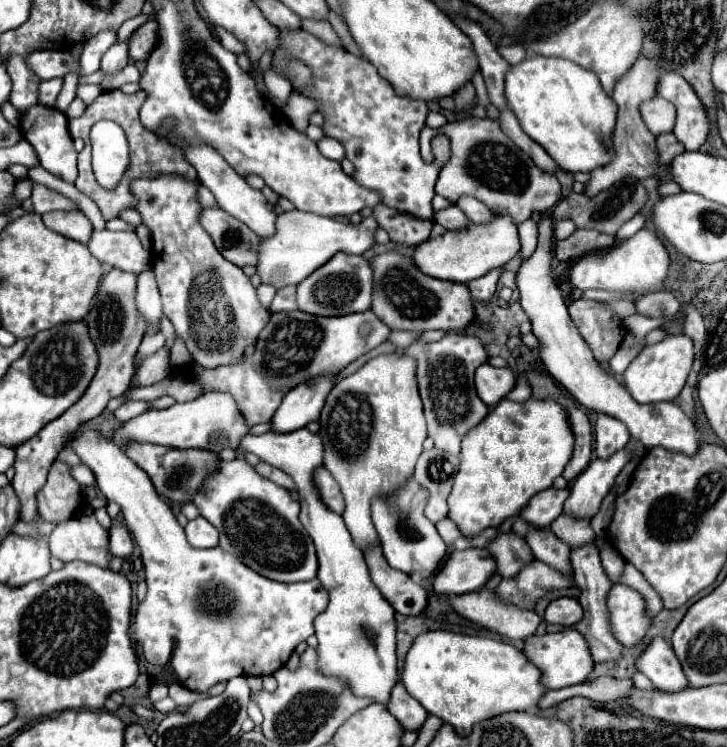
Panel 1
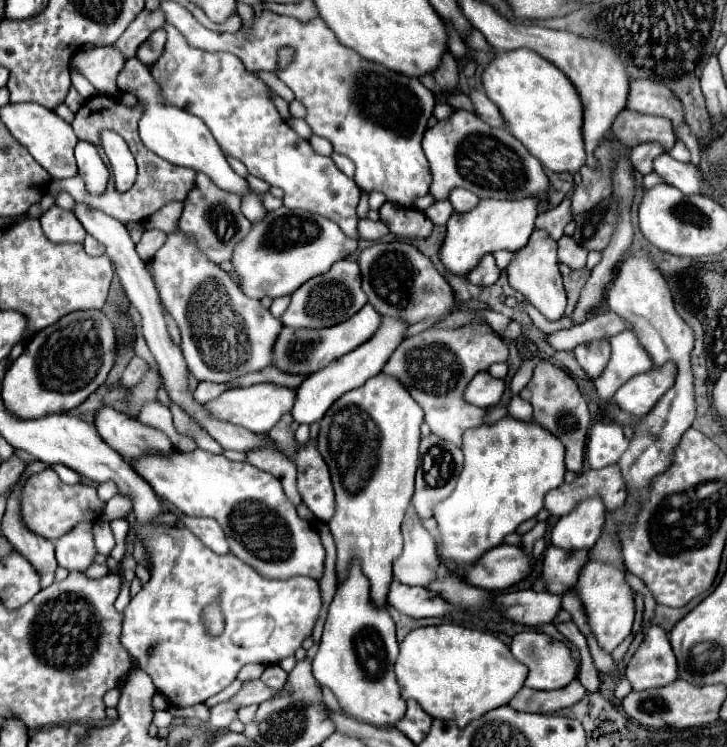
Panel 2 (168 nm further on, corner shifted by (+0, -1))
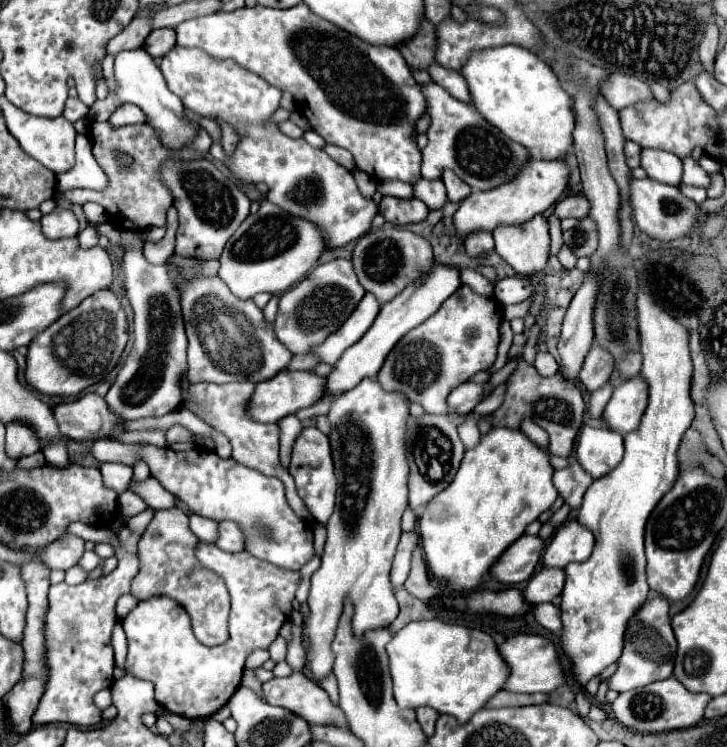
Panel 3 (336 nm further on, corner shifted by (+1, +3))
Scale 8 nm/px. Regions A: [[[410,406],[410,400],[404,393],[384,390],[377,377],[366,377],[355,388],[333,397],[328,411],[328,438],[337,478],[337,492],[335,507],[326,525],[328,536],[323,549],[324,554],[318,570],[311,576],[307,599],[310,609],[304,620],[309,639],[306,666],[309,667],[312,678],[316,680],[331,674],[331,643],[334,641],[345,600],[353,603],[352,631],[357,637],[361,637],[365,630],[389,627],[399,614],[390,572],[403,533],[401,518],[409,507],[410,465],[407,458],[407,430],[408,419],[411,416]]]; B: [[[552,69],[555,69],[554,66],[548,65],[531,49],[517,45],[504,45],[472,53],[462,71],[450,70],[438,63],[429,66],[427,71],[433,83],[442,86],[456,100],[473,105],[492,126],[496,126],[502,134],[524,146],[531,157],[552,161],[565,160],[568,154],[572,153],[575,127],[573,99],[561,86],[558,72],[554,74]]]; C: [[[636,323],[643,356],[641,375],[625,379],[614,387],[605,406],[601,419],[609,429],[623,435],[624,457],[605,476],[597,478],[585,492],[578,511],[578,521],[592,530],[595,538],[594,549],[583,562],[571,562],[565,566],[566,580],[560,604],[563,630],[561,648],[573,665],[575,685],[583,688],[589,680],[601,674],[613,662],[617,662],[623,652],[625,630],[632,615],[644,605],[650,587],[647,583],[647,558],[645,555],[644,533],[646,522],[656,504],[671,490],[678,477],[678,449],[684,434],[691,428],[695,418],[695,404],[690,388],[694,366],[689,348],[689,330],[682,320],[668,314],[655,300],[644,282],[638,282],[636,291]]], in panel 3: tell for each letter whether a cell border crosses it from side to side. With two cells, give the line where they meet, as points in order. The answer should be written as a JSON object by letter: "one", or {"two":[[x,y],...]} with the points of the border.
{"A":"one","B":{"two":[[461,71],[461,76],[467,84],[473,104]]},"C":{"two":[[641,374],[648,386],[646,407],[636,427],[623,435]]}}

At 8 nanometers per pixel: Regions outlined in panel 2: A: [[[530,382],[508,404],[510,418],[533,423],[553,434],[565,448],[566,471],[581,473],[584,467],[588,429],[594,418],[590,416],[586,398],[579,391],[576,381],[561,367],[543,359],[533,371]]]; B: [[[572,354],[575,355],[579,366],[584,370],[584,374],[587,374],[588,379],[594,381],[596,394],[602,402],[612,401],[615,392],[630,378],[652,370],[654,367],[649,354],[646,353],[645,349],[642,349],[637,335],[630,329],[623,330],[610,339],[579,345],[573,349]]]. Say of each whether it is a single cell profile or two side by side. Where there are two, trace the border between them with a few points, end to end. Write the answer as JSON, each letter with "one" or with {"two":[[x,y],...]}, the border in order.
{"A":{"two":[[518,396],[531,406],[534,421]]},"B":{"two":[[608,339],[611,348],[608,362],[600,375],[593,380]]}}

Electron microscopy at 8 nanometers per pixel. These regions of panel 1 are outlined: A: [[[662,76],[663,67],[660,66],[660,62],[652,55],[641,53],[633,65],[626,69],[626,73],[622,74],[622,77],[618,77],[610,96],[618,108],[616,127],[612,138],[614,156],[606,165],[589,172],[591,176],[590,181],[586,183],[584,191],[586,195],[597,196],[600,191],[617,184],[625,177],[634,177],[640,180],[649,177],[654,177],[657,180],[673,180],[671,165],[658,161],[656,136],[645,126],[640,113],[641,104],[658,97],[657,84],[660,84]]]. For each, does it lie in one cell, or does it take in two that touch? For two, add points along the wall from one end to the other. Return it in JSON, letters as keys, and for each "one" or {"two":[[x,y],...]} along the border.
{"A":"one"}

